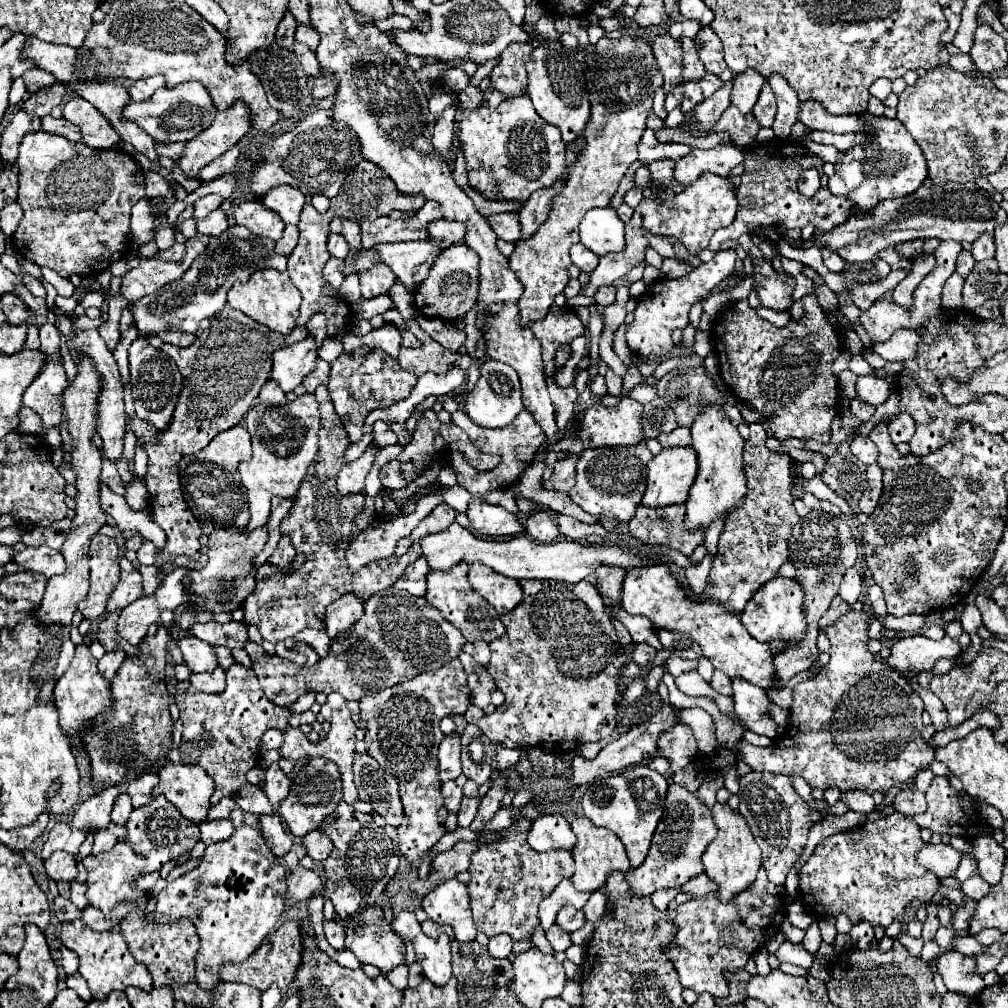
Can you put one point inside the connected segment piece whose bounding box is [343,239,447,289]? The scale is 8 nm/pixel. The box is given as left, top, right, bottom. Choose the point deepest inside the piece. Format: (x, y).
(411, 261)

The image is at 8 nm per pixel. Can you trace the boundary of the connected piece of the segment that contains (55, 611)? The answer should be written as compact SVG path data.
M79 353L79 363L77 363L77 377L71 381L63 395L63 405L67 411L67 431L71 433L73 439L73 465L77 469L77 497L75 497L75 519L69 529L69 535L63 543L63 557L67 561L67 571L63 575L57 575L49 579L41 607L35 611L37 621L41 621L43 627L47 625L61 625L61 627L71 627L71 617L77 611L77 603L87 597L89 591L89 565L87 565L87 549L91 537L99 531L99 527L105 523L105 511L99 505L99 473L101 473L101 451L93 443L93 435L97 433L97 399L101 395L103 387L103 377L101 373L93 367L91 357L85 357Z

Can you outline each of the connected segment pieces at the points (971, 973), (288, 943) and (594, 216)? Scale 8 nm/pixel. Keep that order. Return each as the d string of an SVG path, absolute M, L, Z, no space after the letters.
M943 951L937 957L937 969L949 991L961 991L975 997L985 989L983 977L977 973L975 957L967 957L957 951Z
M285 921L279 925L265 941L259 945L257 953L253 957L241 961L241 963L225 963L219 969L219 977L223 981L237 981L237 983L247 983L251 987L257 987L259 991L269 989L271 985L277 985L281 989L281 995L287 993L287 987L293 981L293 973L299 965L301 959L301 925L295 921Z
M597 207L585 213L579 225L581 243L595 255L607 255L625 247L623 221L611 207Z

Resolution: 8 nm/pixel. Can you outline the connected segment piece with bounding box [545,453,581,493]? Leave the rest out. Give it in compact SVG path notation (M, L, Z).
M581 453L567 455L565 459L559 459L553 467L553 475L549 481L545 481L545 489L557 489L561 493L569 493L575 487L575 465Z

